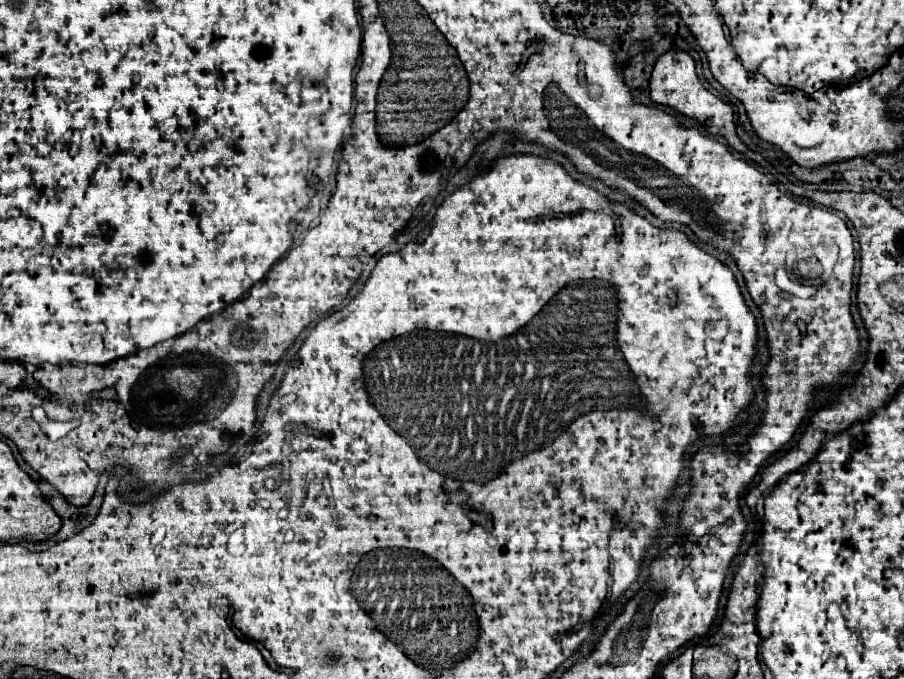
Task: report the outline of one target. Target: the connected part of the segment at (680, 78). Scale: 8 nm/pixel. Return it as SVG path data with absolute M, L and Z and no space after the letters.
M668 50L664 52L658 62L654 64L654 72L652 72L652 78L650 78L650 98L652 102L656 104L664 104L664 106L670 106L674 108L676 112L688 116L688 118L694 118L696 122L700 124L706 124L708 122L708 130L712 134L722 134L726 136L728 144L732 144L732 148L738 152L742 150L742 142L740 138L736 136L736 126L734 126L734 118L732 118L732 108L722 102L720 98L712 96L700 82L698 74L696 74L696 68L694 68L694 60L688 52L684 50Z

